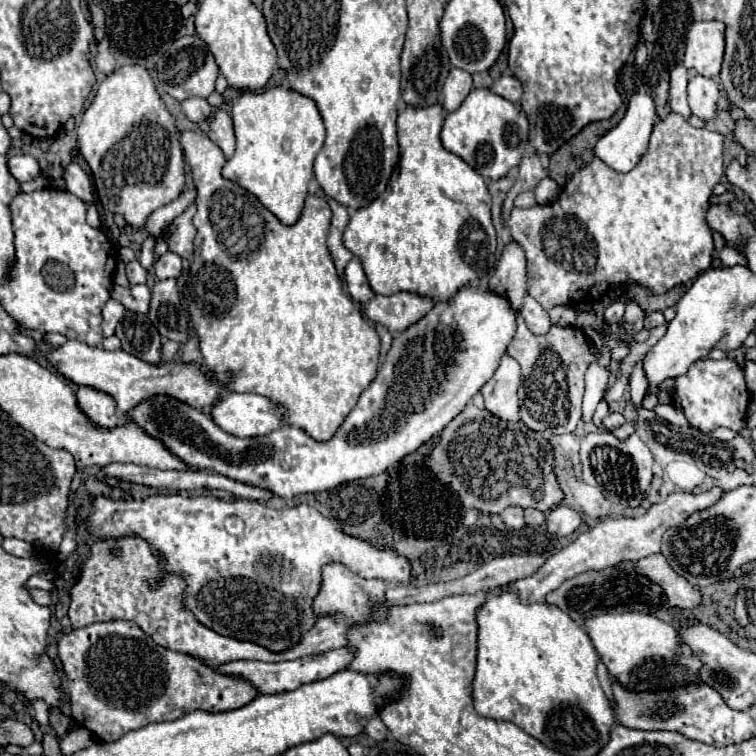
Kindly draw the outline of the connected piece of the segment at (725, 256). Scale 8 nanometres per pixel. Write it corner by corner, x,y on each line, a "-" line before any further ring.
724,248
720,252
720,260
724,266
734,266
734,264
746,264
742,252
738,248

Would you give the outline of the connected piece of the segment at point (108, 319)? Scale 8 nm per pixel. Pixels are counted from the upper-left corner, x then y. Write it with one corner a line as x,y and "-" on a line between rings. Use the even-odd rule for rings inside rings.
108,300
104,304
104,308
102,308
102,332
104,332
104,338
114,334
114,328
124,318
124,312
126,312
126,308
116,300

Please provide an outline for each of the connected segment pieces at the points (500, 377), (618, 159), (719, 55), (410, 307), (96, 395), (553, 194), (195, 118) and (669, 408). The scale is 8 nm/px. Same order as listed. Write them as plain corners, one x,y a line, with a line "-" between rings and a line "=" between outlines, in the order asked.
504,354
494,376
480,390
486,402
486,408
502,420
516,422
520,420
518,406
518,386
520,386
520,364
512,356
=
646,92
632,94
632,98
628,100
624,118
596,142
594,154
616,172
630,172
640,162
642,154
648,150
648,138
650,138
656,118
658,116
656,116
656,106
654,106
652,96
648,96
=
718,20
694,22
688,32
688,40
686,40
686,52
684,52
684,60
682,60
684,66
694,68
698,74
702,74
706,78
718,78
722,60
724,60
724,24
720,24
=
396,292
390,296
374,296
374,300
366,304
366,316
384,324
390,332
402,332
416,320
424,318
432,306
434,300
430,296
416,292
=
80,386
76,396
78,396
78,406
90,420
94,420
96,424
104,428
112,428
118,424
116,400
112,400
112,396
108,396
106,392
100,392
88,386
=
544,178
544,180
540,180
540,184
536,186
536,202
538,204
550,204
550,202
554,202
556,198
558,198
558,194
560,194
560,186
552,180
552,178
=
188,98
182,102
182,112
192,120
192,122
202,122
202,120
208,120
214,112
214,108
204,100
204,98
=
669,404
669,405
657,405
655,408
654,408
654,411
655,413
661,417
662,419
670,422
670,424
674,424
674,425
678,425
678,426
688,426
690,428
692,428
692,431
694,433
699,433
700,430
698,430
697,428
694,428
692,426
690,426
687,418
685,417
684,415
684,412
682,409
678,409
676,407
674,407
672,404

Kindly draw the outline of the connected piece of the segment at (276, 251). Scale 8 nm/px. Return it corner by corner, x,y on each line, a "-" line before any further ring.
184,132
180,136
180,142
182,142
184,154
186,154
186,164
192,168
194,184
198,188
198,198
196,198
198,212
194,216
194,226
196,226
198,234
196,234
196,248
194,248
194,262
192,262
192,268
190,268
190,278
186,280
186,286
184,286
184,302
188,304
192,326
194,326
198,338
200,338
200,350
202,350
202,356
204,356
204,362
206,362
208,370
212,370
212,372
232,372
234,380
228,384
228,390
232,390
232,392
254,392
254,394
266,396
274,402
280,402
286,408
286,418
284,418
286,424
300,426
314,440
330,440
336,434
336,430
340,428
340,424
344,422
344,418
350,414
350,410
356,406
360,394
376,378
376,368
378,368
378,358
380,358
380,336
378,336
376,328
354,308
352,298
342,288
342,282
340,282
340,276
336,272
334,260
332,260
330,250
326,246
330,218
332,218
328,202
318,198
318,196
308,196
306,206
304,206
302,216
298,218
298,222
292,224
292,226
286,226
272,212
268,212
256,196
252,196
248,190
238,186
236,182
230,182
230,180
222,178
222,166
226,164
226,156
224,156
224,152
220,152
218,144
214,144
206,134

